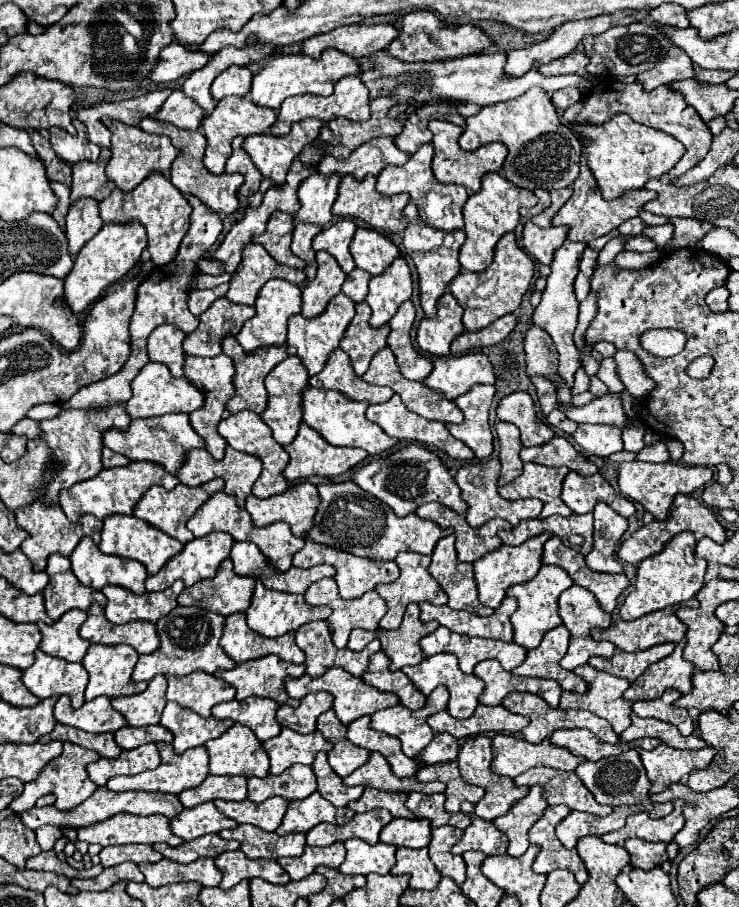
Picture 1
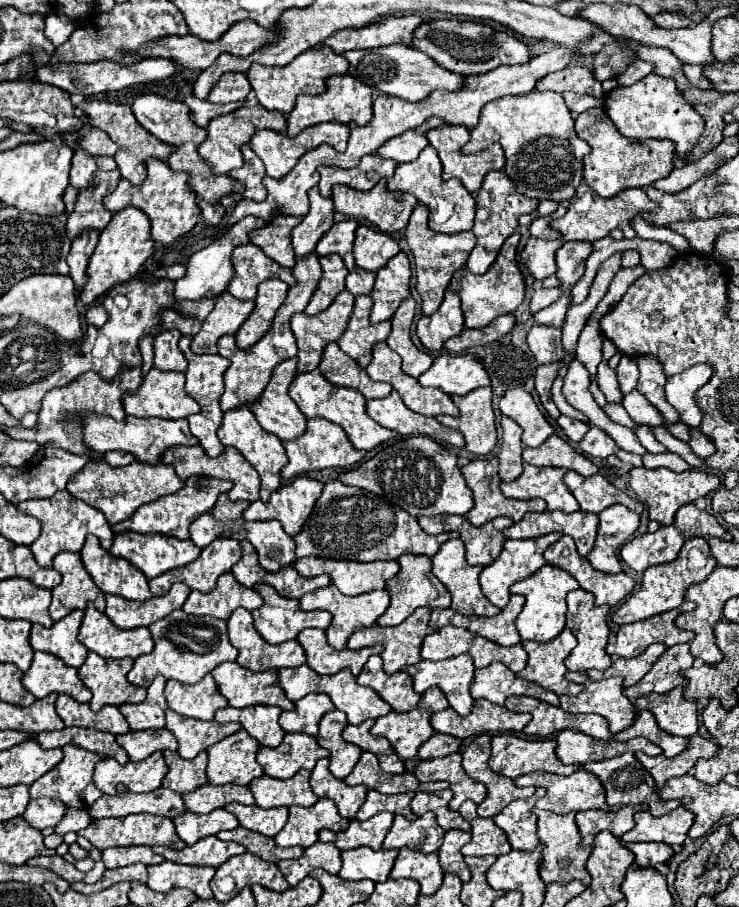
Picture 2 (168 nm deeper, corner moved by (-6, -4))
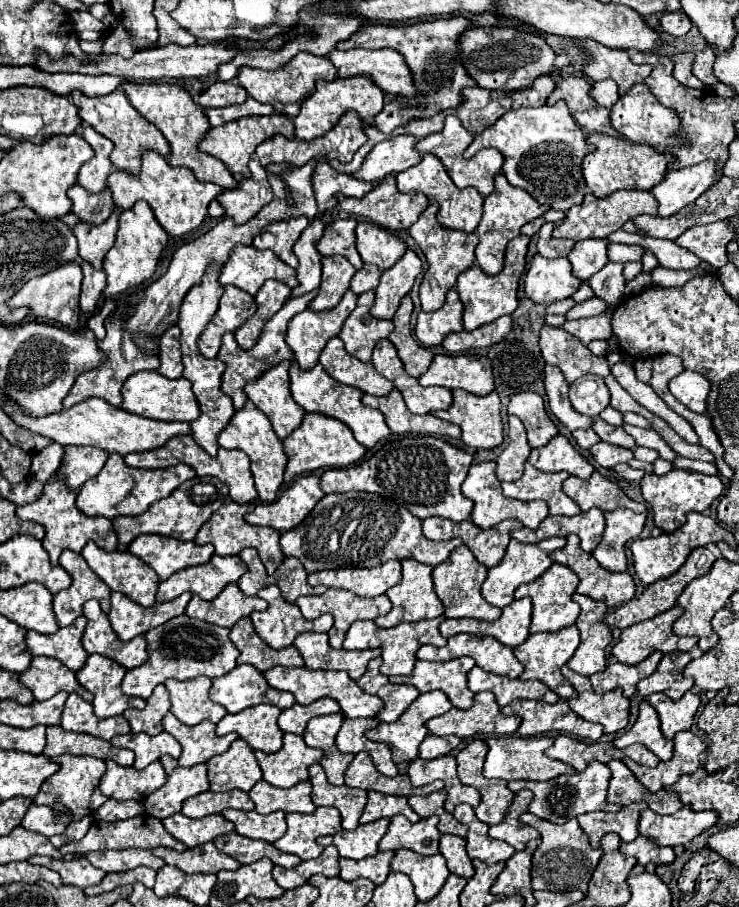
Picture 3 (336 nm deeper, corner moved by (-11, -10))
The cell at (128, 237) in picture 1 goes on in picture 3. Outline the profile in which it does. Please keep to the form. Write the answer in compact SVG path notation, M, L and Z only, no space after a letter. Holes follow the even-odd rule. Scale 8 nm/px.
M139 200L133 208L123 210L121 218L119 218L119 230L117 230L115 244L103 260L103 270L107 274L107 288L103 290L103 296L111 298L115 294L121 294L121 292L135 288L141 282L149 280L157 268L159 256L161 256L167 240L169 240L167 232L161 230L161 226L157 224L147 202Z

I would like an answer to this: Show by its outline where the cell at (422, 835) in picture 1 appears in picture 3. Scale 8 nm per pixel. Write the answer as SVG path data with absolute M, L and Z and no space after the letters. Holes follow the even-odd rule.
M397 816L391 820L389 826L389 834L383 836L383 840L379 842L379 850L401 850L401 848L409 848L421 856L435 856L439 854L439 830L437 830L437 822L439 816L431 816L425 820L419 820L417 824L411 824L405 816Z

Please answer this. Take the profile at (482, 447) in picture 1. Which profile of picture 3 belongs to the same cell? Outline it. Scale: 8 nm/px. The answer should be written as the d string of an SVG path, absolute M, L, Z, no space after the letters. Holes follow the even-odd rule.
M453 390L453 406L435 412L437 418L453 422L461 428L461 440L471 448L493 450L503 442L503 426L499 414L499 396L475 396L463 390Z

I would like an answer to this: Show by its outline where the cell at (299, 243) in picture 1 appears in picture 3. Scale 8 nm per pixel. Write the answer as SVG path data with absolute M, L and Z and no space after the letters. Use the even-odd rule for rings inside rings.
M311 290L311 292L307 292L307 294L303 294L303 296L297 296L297 298L289 298L289 300L285 302L285 306L265 324L265 328L263 328L263 332L261 332L261 336L259 336L259 342L257 342L251 350L239 348L239 344L237 344L237 340L235 340L235 336L233 336L231 332L223 336L223 344L221 344L221 350L219 350L219 356L217 356L219 360L223 360L223 362L227 364L227 370L225 370L223 378L221 378L221 390L223 390L227 396L231 396L235 410L241 410L241 408L245 406L245 402L247 402L247 396L245 396L245 392L243 392L243 386L245 386L245 384L249 384L249 382L253 382L255 378L263 376L263 372L267 372L269 368L277 366L279 362L289 360L289 358L295 358L293 350L291 350L291 348L287 346L287 342L285 342L287 322L289 322L295 314L307 310L309 302L311 302L315 296L317 296L317 290Z

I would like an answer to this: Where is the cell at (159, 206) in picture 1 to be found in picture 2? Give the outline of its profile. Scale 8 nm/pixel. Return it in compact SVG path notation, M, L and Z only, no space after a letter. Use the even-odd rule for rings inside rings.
M150 158L146 162L146 168L148 168L148 176L140 186L134 186L126 178L122 178L118 182L118 188L110 196L106 196L104 204L112 214L116 214L118 210L122 210L130 204L144 210L152 222L154 242L172 244L176 238L190 232L194 228L194 224L198 222L198 216L200 216L200 208L196 204L196 194L188 184L190 176L186 172L170 170L170 166L158 158Z

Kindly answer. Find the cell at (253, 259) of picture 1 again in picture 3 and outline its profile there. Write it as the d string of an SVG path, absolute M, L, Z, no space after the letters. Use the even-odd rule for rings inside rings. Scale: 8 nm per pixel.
M237 246L231 252L229 260L225 262L219 282L223 286L227 284L237 286L243 292L255 296L257 290L265 284L265 280L271 280L271 278L285 282L289 288L295 288L299 284L295 270L289 268L285 262L281 262L271 250Z

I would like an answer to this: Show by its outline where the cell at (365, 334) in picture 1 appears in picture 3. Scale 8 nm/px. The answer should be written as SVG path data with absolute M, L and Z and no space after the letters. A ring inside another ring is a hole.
M373 292L361 294L357 300L357 308L345 320L345 324L339 332L339 338L345 344L345 350L363 362L371 362L371 352L373 352L375 344L379 340L387 338L393 330L391 320L371 318L369 310L371 310L373 302L375 302Z

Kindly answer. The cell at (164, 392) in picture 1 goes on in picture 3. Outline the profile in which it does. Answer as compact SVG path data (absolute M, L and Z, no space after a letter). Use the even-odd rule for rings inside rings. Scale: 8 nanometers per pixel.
M137 372L127 378L127 382L121 388L121 394L125 400L123 410L127 410L131 414L145 416L145 418L165 420L165 422L173 422L173 420L193 422L201 414L201 408L191 392L191 382L187 378L169 380L169 378L161 376L159 372Z

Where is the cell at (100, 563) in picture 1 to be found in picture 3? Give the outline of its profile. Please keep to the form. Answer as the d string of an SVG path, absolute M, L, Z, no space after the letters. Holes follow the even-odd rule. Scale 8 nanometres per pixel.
M87 542L87 546L83 548L81 556L87 560L89 568L115 592L125 594L127 598L131 598L133 602L137 602L139 606L153 606L155 604L155 592L159 586L159 578L157 574L141 560L137 560L133 554L129 552L105 552L101 550L95 542Z

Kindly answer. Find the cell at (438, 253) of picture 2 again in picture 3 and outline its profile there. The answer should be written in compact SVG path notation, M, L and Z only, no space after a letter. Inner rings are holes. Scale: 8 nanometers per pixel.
M429 204L421 212L419 220L409 228L411 238L417 242L417 246L421 248L421 252L427 258L427 272L423 274L423 280L421 280L421 286L419 286L419 300L421 300L423 312L439 310L445 302L445 294L455 286L457 276L475 264L477 234L467 234L467 232L457 232L457 230L443 228L435 218L437 210L439 210L437 204Z

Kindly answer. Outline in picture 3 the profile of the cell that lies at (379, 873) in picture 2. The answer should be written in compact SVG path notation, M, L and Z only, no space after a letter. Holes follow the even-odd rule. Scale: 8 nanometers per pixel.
M379 852L377 856L371 858L363 858L363 860L347 860L341 858L339 866L341 866L341 878L351 882L357 878L367 878L373 884L383 884L391 872L391 860L393 860L393 852Z

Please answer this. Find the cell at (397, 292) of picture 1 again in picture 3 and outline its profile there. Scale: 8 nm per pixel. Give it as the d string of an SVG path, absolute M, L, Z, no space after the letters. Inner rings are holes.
M407 250L391 270L385 270L381 282L375 290L375 304L371 308L371 316L377 320L391 320L399 308L403 296L415 284L415 278L421 272L421 260L413 250Z

